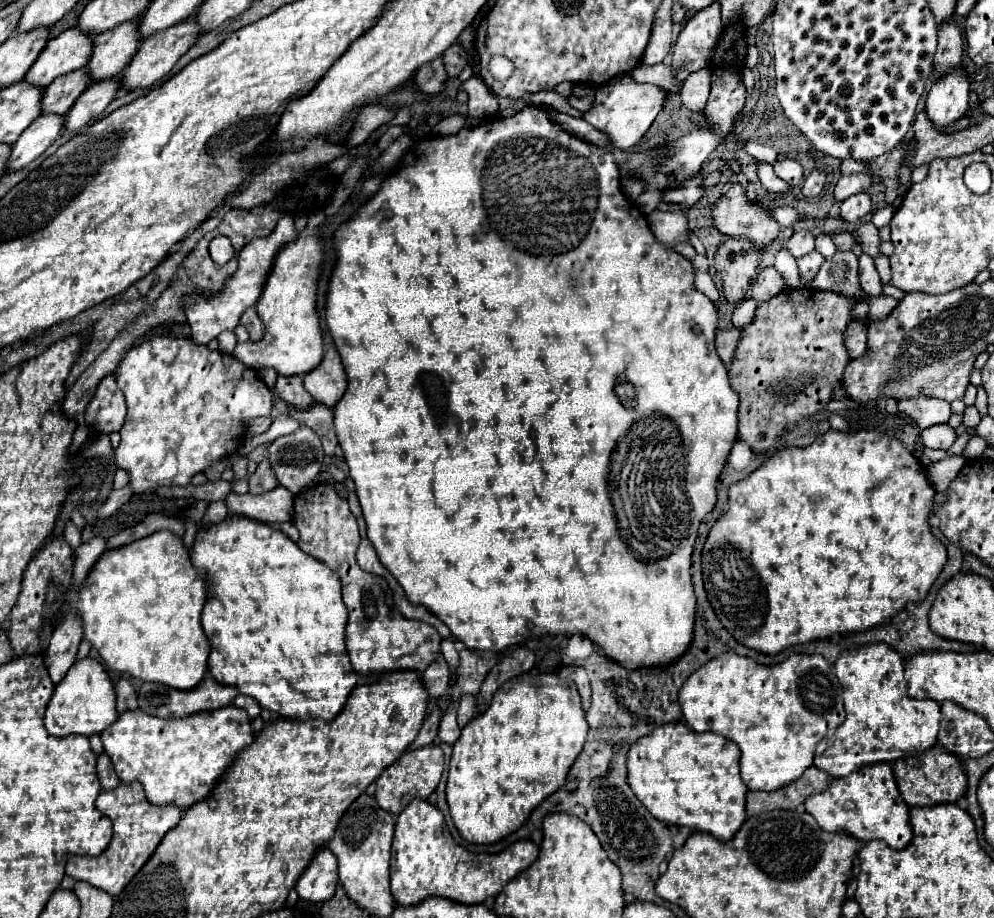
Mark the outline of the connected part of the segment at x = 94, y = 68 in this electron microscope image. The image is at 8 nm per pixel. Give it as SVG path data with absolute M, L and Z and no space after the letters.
M136 21L122 23L110 31L100 33L94 39L90 61L86 63L86 73L90 81L104 81L118 77L128 59L134 57L134 51L138 49L138 33L136 33Z

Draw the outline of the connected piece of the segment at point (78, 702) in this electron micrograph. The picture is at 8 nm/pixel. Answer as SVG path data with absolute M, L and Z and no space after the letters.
M82 659L76 661L64 679L56 685L54 695L46 707L44 715L44 727L50 735L66 737L66 735L94 735L102 733L110 723L114 723L118 717L116 713L116 697L114 697L114 685L104 669L102 663L96 659Z

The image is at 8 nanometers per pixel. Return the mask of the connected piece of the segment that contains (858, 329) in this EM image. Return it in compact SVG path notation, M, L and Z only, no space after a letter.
M852 321L846 331L846 347L852 357L860 357L868 349L868 335L864 321Z

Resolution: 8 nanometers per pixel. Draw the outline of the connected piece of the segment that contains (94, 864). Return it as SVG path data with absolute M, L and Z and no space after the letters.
M136 781L120 783L116 791L102 791L96 799L96 807L104 815L108 815L108 819L114 825L110 847L98 857L90 857L90 855L70 857L70 861L66 863L66 875L74 877L76 881L86 881L98 889L104 889L110 895L118 895L126 887L128 879L132 879L140 871L140 867L148 861L148 857L154 853L164 833L178 825L182 817L182 809L178 809L174 803L164 807L148 803L142 785Z

